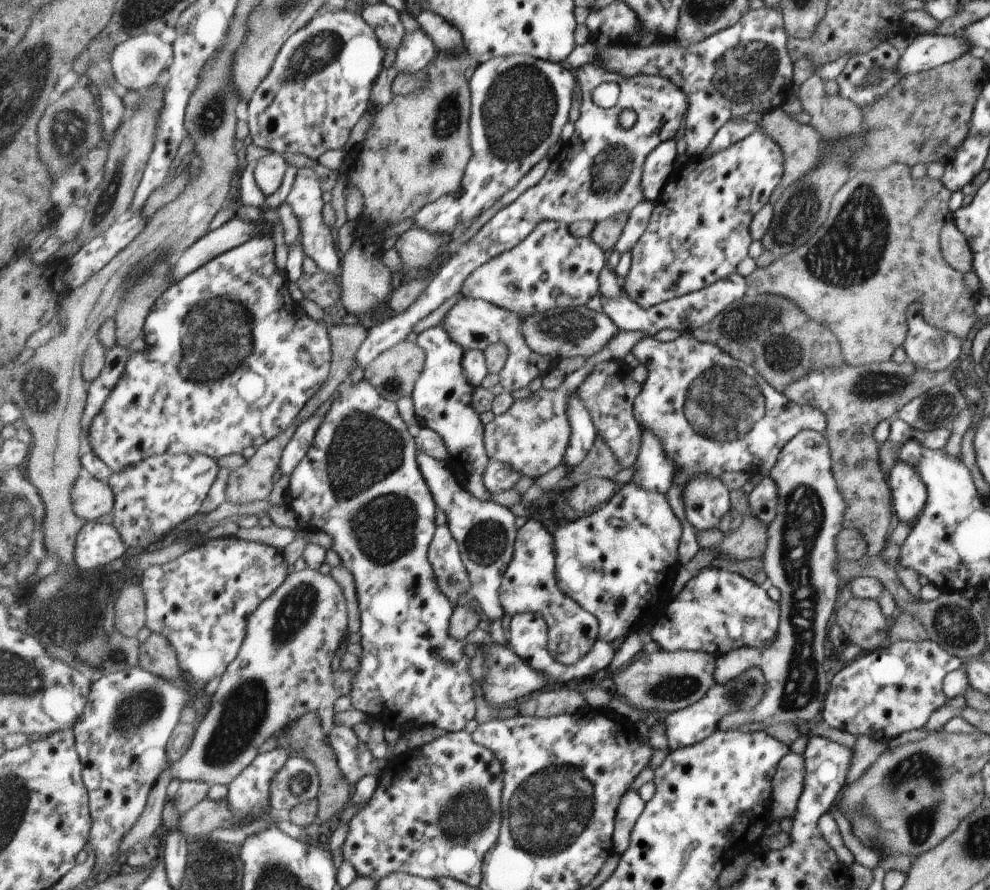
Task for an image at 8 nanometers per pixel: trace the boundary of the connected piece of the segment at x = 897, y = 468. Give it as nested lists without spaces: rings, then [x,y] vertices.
[[[899,461],[887,472],[897,522],[918,518],[926,502],[926,485],[911,464]]]

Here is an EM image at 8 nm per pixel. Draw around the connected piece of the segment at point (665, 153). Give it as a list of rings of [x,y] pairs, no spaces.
[[[672,144],[654,148],[650,152],[649,157],[645,159],[645,170],[642,171],[643,199],[647,199],[652,204],[657,200],[671,174],[675,158],[675,147]]]

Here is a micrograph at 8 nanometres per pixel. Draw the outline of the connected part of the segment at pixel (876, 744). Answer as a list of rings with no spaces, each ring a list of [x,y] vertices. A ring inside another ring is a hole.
[[[865,734],[855,735],[853,744],[853,758],[849,764],[848,774],[844,786],[853,782],[871,764],[874,763],[880,754],[886,749],[886,741],[870,739]]]

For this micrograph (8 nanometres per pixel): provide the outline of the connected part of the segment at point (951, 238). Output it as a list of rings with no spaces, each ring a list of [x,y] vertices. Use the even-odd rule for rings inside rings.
[[[950,218],[941,230],[941,253],[951,268],[964,273],[972,270],[969,245]]]

